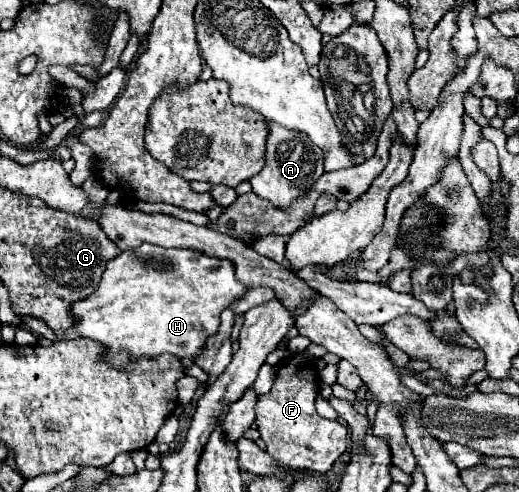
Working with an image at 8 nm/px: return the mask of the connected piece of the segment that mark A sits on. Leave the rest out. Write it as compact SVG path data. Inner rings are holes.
M268 122L268 138L266 138L266 166L260 174L250 178L252 192L260 198L270 200L276 208L288 208L292 200L302 196L310 186L324 174L324 154L312 144L312 140L296 130L288 130L276 122Z

